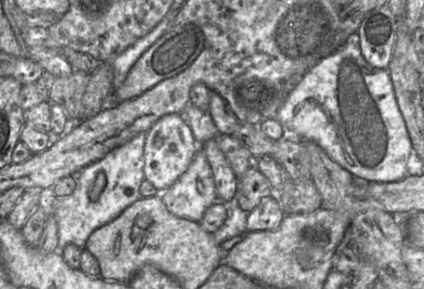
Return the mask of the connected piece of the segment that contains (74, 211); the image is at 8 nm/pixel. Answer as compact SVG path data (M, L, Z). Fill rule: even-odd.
M146 132L136 135L102 159L86 166L76 175L77 185L69 196L57 198L47 195L45 199L50 199L50 213L57 221L60 254L61 249L68 244L84 250L87 239L96 229L117 218L128 206L142 198L139 188L145 180L143 168L146 135ZM100 186L103 188L98 197L95 197Z

